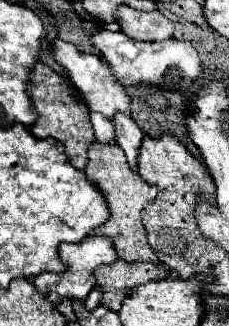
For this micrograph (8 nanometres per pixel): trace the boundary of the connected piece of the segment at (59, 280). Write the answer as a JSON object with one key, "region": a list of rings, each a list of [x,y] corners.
{"region":[[[102,235],[102,237],[84,237],[80,243],[62,243],[60,245],[60,259],[66,263],[66,271],[64,273],[40,273],[38,277],[34,277],[34,285],[36,289],[42,293],[42,295],[48,295],[50,291],[56,291],[58,295],[62,297],[68,297],[68,299],[78,299],[78,301],[84,301],[88,297],[88,293],[96,287],[96,277],[94,277],[94,269],[98,265],[104,265],[104,263],[110,263],[118,257],[112,241]]]}

